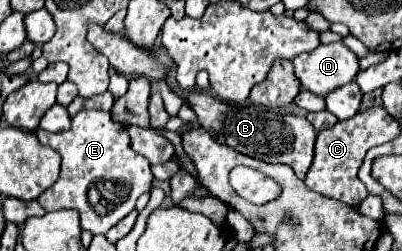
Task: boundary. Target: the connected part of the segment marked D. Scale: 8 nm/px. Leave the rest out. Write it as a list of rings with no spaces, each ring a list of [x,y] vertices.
[[[343,42],[321,44],[313,52],[299,54],[293,58],[293,66],[301,88],[319,96],[349,84],[359,72],[357,56]]]

